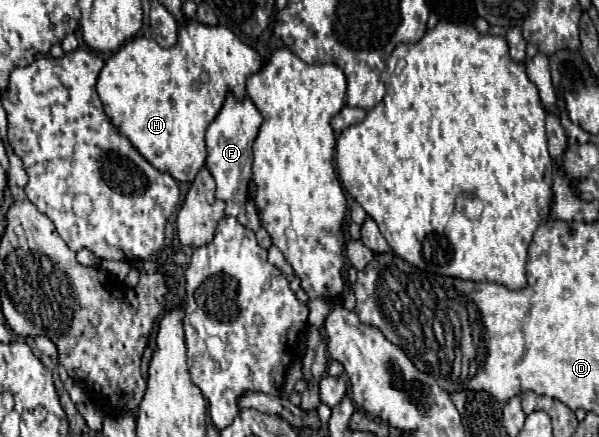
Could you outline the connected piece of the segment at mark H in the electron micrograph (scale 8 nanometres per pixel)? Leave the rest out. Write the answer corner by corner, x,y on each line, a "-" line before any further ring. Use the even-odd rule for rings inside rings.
188,20
178,28
178,42
172,48
162,48
152,38
132,38
116,54
112,54
98,76
98,96
110,122
124,134
132,146
158,170
170,172
178,182
192,182
206,162
204,134
208,124
220,112
226,94
234,92
240,100
246,96
246,78
262,68
260,56
254,48
244,44
226,26
206,26

